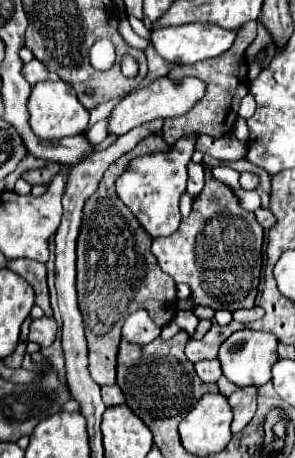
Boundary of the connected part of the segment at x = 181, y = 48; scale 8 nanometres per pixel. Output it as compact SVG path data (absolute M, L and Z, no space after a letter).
M189 23L189 25L154 30L151 32L150 41L161 57L165 57L169 63L179 65L179 63L197 63L197 61L205 61L205 59L223 55L233 45L235 37L237 37L237 31L227 31L213 23Z

